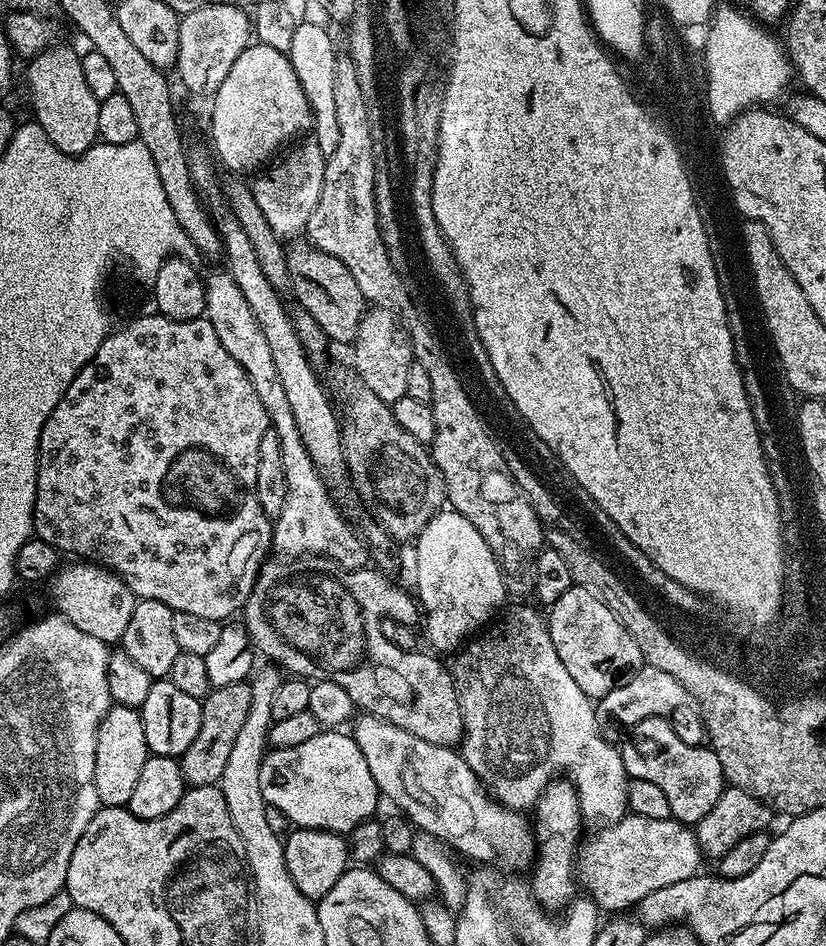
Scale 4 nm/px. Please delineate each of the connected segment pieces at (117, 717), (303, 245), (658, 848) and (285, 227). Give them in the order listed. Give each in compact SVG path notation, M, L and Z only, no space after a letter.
M113 703L106 718L98 730L98 746L94 758L94 786L98 790L98 798L105 808L122 808L130 802L130 793L142 774L142 766L146 766L150 753L146 746L146 730L142 730L142 718L139 711L126 705Z
M304 240L291 243L287 254L287 266L292 276L291 291L299 307L318 322L329 341L345 346L353 343L366 311L366 301L353 272L346 269L338 258Z
M626 814L615 824L609 824L601 829L601 832L594 833L589 840L587 837L579 845L576 872L579 883L589 888L585 889L590 893L597 908L605 913L618 914L631 909L639 904L642 898L646 898L646 894L654 894L654 890L662 890L662 886L674 886L674 882L682 882L701 871L702 853L696 841L695 831L675 818L659 820Z
M315 142L299 144L295 145L297 148L293 152L285 151L275 163L265 167L255 177L257 180L253 179L250 184L258 210L262 210L266 222L270 222L270 230L281 238L299 237L307 229L310 214L314 214L314 206L318 206L318 198L322 194L326 159L324 151Z

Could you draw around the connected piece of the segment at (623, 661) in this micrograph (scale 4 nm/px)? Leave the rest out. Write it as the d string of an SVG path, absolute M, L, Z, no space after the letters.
M575 586L566 590L562 598L550 605L546 612L550 642L554 642L554 650L558 650L558 658L562 658L562 666L570 673L570 678L582 686L582 690L590 697L599 698L610 694L618 686L630 682L638 670L645 667L642 650L638 650L638 642L622 626L622 622L600 599L590 590Z

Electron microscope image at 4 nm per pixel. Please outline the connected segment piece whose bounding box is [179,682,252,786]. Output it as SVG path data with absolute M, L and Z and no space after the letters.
M248 682L213 688L204 697L202 726L198 730L198 738L194 738L194 742L190 742L190 750L186 750L184 755L179 757L185 785L219 785L222 770L226 770L226 761L230 759L230 749L234 746L238 733L242 731L242 722L246 722L246 714L250 711L251 701L252 685Z

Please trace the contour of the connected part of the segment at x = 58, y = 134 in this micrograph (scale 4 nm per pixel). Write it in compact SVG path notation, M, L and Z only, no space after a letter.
M59 44L45 48L27 61L28 84L32 87L32 104L36 107L34 120L42 126L42 130L46 130L50 142L54 142L58 150L62 150L67 156L78 157L97 143L101 101L94 98L90 86L86 86L81 53Z

